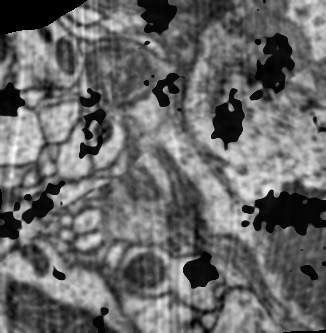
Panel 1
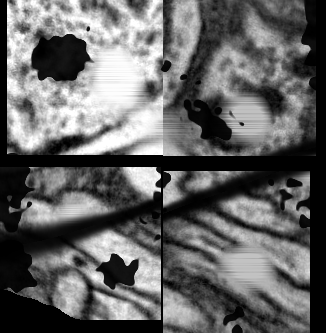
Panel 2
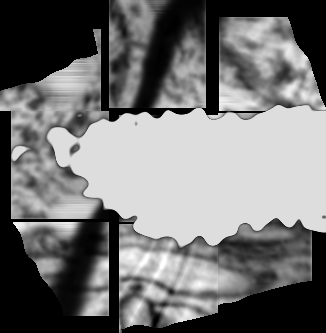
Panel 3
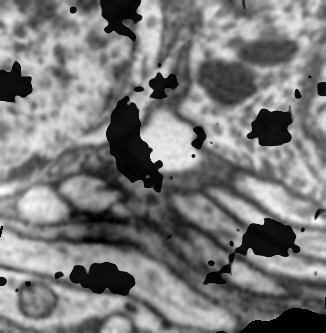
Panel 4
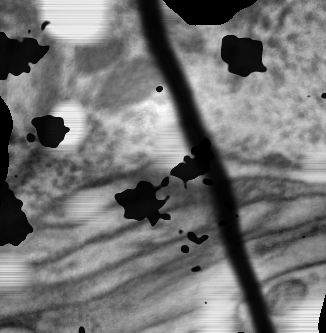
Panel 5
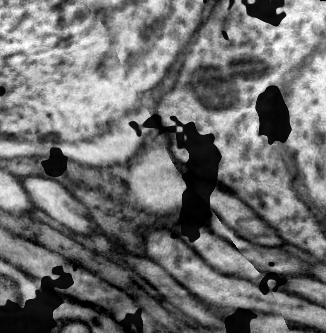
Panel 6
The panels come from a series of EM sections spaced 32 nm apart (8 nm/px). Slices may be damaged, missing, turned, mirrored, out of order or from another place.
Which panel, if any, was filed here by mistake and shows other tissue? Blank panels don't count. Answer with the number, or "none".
1

